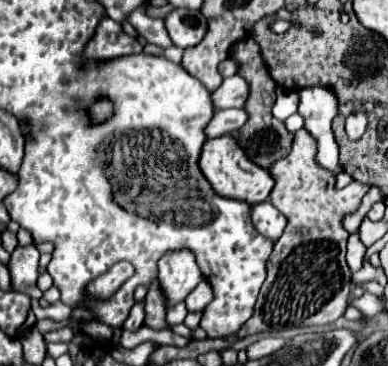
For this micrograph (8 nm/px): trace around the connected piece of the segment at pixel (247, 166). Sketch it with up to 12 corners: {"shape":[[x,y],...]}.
{"shape":[[232,135],[206,139],[200,171],[226,199],[266,201],[274,185]]}

